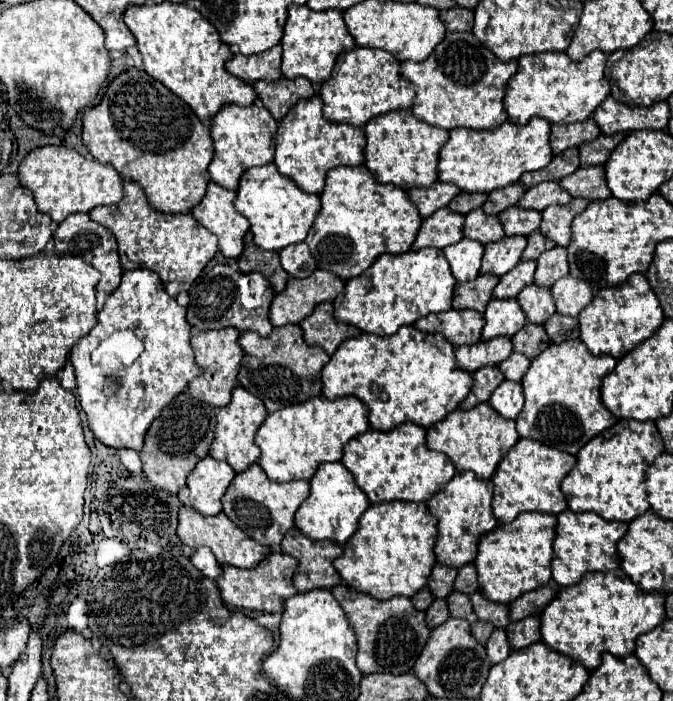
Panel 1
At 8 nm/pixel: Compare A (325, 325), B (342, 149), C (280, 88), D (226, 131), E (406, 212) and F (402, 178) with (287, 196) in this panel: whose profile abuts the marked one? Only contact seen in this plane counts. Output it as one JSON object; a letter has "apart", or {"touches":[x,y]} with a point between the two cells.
{"A":"apart","B":{"touches":[293,181]},"C":"apart","D":{"touches":[248,169]},"E":{"touches":[315,217]},"F":"apart"}

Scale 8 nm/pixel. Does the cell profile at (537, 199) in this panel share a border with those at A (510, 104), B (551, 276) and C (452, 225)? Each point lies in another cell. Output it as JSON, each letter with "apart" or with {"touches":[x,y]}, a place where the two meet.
{"A":"apart","B":"apart","C":"apart"}

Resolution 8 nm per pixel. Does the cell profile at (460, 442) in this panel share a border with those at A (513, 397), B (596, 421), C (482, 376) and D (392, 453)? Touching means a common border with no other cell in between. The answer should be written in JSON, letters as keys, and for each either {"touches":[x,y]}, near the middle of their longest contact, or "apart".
{"A":{"touches":[498,413]},"B":{"touches":[516,429]},"C":{"touches":[473,406]},"D":{"touches":[439,451]}}

